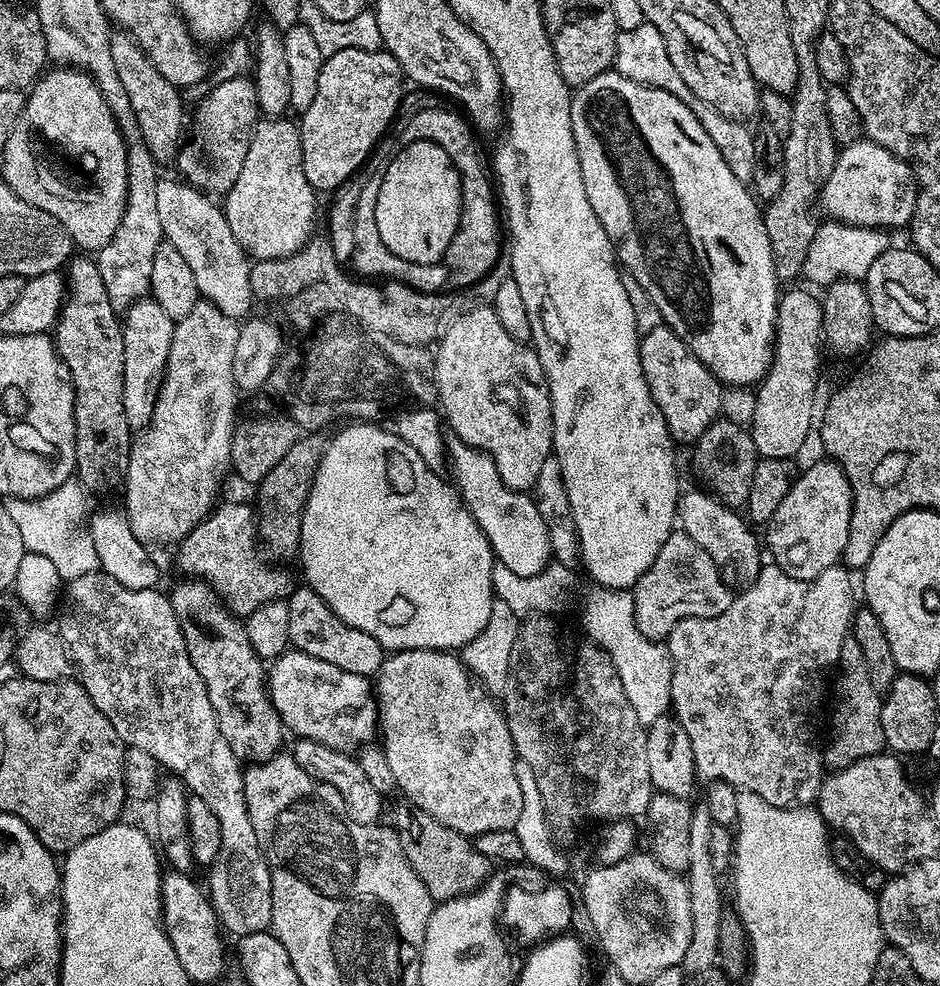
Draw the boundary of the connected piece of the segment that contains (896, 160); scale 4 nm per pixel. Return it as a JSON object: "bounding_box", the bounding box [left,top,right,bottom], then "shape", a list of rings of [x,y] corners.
{"bounding_box":[818,138,918,230],"shape":[[[861,138],[853,144],[845,144],[837,151],[834,170],[826,178],[818,197],[819,207],[824,207],[825,217],[839,220],[845,224],[854,224],[859,228],[878,228],[893,230],[909,223],[914,214],[918,185],[912,174],[912,165],[901,156],[895,156],[890,150],[878,146],[874,141]]]}

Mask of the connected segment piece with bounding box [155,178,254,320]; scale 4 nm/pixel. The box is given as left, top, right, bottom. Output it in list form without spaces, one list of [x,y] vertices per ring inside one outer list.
[[[159,179],[155,188],[157,215],[165,243],[174,246],[188,263],[205,301],[232,319],[245,319],[254,305],[249,282],[249,257],[234,238],[223,209],[205,193],[200,193],[182,180],[176,180]]]

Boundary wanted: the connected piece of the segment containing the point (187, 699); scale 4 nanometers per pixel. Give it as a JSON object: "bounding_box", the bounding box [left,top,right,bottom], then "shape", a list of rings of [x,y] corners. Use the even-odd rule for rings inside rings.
{"bounding_box":[58,570,272,938],"shape":[[[97,570],[67,581],[58,604],[59,616],[60,641],[67,647],[68,658],[75,671],[80,671],[79,683],[84,685],[94,706],[110,718],[114,730],[118,730],[127,747],[137,747],[152,755],[165,773],[179,780],[191,795],[202,798],[202,802],[210,806],[214,818],[218,818],[222,846],[218,850],[218,858],[207,869],[206,892],[223,931],[233,932],[236,938],[269,931],[272,926],[270,870],[267,860],[260,854],[258,840],[254,838],[254,830],[250,826],[244,802],[242,762],[234,750],[226,746],[226,738],[222,738],[222,730],[218,730],[214,708],[210,706],[210,694],[206,694],[206,682],[202,682],[202,674],[198,674],[194,662],[190,662],[171,599],[156,588],[130,590]]]}

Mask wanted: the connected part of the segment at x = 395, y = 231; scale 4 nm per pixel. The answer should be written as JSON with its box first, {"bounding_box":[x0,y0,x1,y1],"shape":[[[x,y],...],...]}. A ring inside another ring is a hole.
{"bounding_box":[374,141,462,265],"shape":[[[414,141],[405,143],[402,148],[404,149],[385,166],[380,176],[377,208],[374,210],[379,237],[386,244],[386,250],[404,261],[405,265],[438,264],[448,253],[450,242],[458,230],[462,206],[459,172],[453,166],[450,156],[442,150],[442,146],[434,142]]]}

